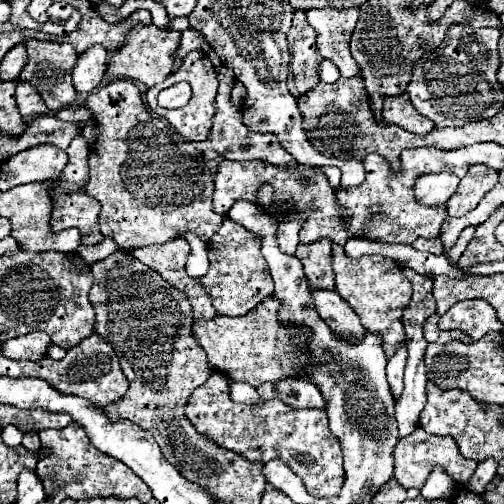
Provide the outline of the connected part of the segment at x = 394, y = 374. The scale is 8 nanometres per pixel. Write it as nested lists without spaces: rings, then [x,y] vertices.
[[[406,341],[398,345],[396,353],[388,359],[388,369],[386,369],[386,375],[388,375],[388,383],[390,383],[390,389],[394,393],[394,399],[400,397],[400,391],[402,391],[402,375],[404,375],[404,365],[406,365],[406,359],[408,359],[408,347],[406,347]]]

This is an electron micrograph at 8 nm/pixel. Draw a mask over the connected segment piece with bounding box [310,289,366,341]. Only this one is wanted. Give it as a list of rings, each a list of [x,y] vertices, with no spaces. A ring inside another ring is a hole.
[[[310,289],[310,297],[316,303],[318,315],[330,325],[334,333],[352,337],[360,341],[364,337],[364,327],[360,325],[356,313],[348,307],[348,303],[332,289]]]

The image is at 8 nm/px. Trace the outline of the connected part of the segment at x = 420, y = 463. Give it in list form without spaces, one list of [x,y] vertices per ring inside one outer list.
[[[418,427],[412,435],[408,435],[408,439],[400,439],[398,445],[394,447],[394,477],[402,483],[402,487],[410,489],[422,489],[428,475],[432,473],[434,467],[442,467],[446,471],[446,475],[456,483],[456,491],[468,491],[468,481],[476,471],[476,461],[470,461],[466,457],[462,457],[458,443],[454,441],[454,437],[446,435],[446,437],[436,437],[426,433],[422,427]]]

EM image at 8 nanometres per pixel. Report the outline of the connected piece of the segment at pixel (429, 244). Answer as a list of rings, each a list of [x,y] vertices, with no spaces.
[[[434,237],[434,239],[416,239],[414,243],[412,243],[412,247],[414,249],[418,249],[418,251],[426,251],[426,253],[432,253],[432,255],[442,255],[444,253],[444,243],[442,243],[442,239],[440,237]]]

